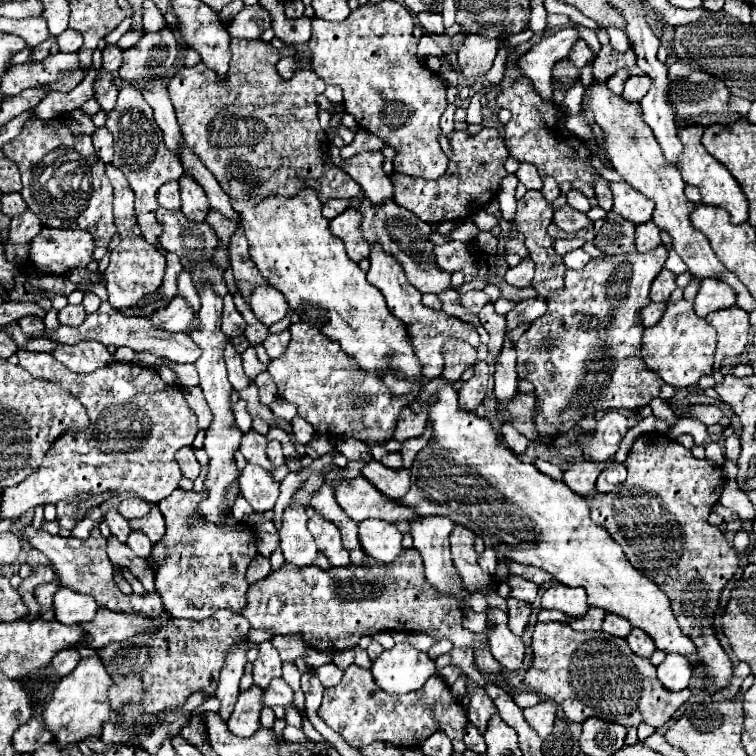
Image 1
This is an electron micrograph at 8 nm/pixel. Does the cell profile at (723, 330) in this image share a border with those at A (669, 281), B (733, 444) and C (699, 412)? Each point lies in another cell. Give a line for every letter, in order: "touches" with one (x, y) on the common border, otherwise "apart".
A: apart
B: apart
C: apart

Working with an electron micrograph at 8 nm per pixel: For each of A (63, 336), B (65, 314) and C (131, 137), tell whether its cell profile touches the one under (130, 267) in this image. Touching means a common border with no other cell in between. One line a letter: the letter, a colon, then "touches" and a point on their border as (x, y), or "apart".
A: touches (112, 305)
B: apart
C: touches (134, 206)

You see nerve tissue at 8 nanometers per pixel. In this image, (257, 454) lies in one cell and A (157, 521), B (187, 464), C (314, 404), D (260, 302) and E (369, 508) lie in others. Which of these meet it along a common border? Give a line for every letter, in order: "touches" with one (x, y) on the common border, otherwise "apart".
A: apart
B: apart
C: apart
D: apart
E: apart

